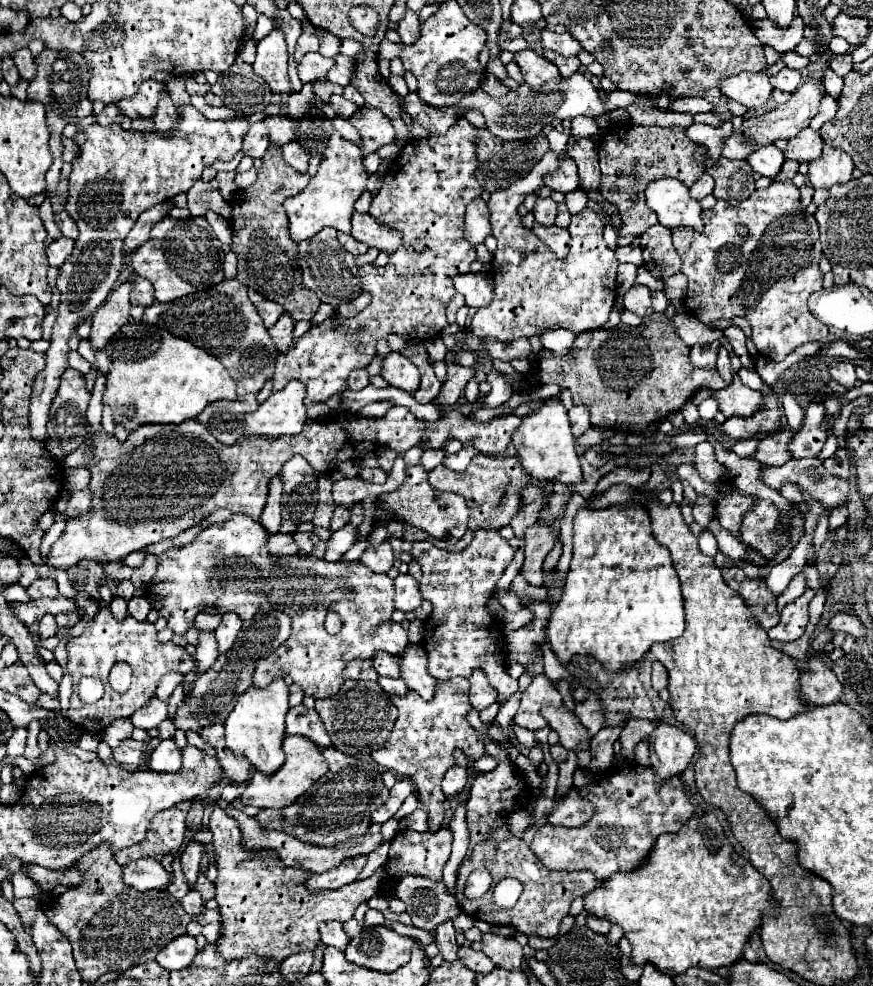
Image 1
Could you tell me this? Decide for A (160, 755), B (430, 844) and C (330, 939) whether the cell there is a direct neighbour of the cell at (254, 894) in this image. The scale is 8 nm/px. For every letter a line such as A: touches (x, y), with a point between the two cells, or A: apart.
A: apart
B: touches (386, 873)
C: touches (325, 922)

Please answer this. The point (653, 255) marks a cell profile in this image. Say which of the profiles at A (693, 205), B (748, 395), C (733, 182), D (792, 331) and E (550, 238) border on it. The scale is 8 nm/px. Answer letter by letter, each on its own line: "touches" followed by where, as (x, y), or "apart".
A: touches (664, 225)
B: apart
C: apart
D: touches (676, 249)
E: apart

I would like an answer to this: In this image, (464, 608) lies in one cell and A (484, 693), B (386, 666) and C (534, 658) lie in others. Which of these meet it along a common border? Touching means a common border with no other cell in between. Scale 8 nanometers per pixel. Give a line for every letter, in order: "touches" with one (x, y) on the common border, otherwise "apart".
A: touches (487, 680)
B: apart
C: touches (505, 646)

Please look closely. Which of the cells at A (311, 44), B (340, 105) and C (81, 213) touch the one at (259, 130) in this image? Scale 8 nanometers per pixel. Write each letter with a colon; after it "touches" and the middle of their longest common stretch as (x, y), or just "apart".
A: apart
B: apart
C: touches (243, 137)

